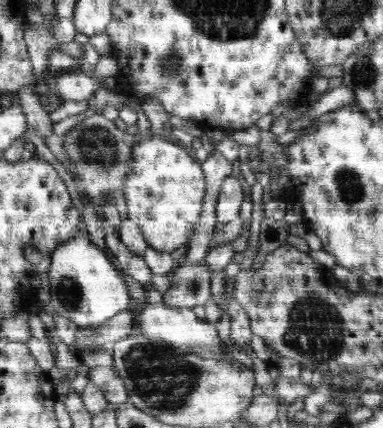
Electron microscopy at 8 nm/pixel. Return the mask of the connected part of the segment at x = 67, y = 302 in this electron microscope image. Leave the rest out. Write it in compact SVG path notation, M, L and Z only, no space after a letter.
M78 232L70 241L59 245L55 252L50 254L52 264L48 271L51 299L49 306L58 316L72 321L78 329L100 328L108 320L117 316L119 312L130 308L133 299L128 293L128 284L122 276L122 272L108 260L106 252L102 252L98 246L94 246L88 234Z

